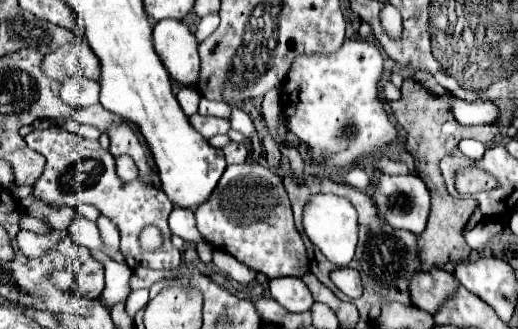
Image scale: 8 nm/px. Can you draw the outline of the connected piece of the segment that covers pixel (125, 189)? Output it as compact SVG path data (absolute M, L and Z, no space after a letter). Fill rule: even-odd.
M51 126L47 130L33 130L25 136L25 142L29 148L37 150L39 154L45 156L45 170L47 182L43 176L43 194L41 194L41 178L39 178L39 192L37 192L37 182L33 184L33 194L35 198L47 200L45 204L51 206L71 206L77 208L79 204L93 204L109 216L119 232L121 232L121 254L125 256L125 262L135 270L137 266L147 266L147 268L175 268L181 264L181 252L173 248L171 244L171 230L167 226L167 216L173 210L171 200L157 190L152 184L145 184L139 177L131 184L125 184L117 178L115 174L115 158L109 154L109 150L103 150L97 140L85 140L77 134L67 132L65 128ZM145 226L157 226L163 244L159 250L145 250L139 242L139 236Z

